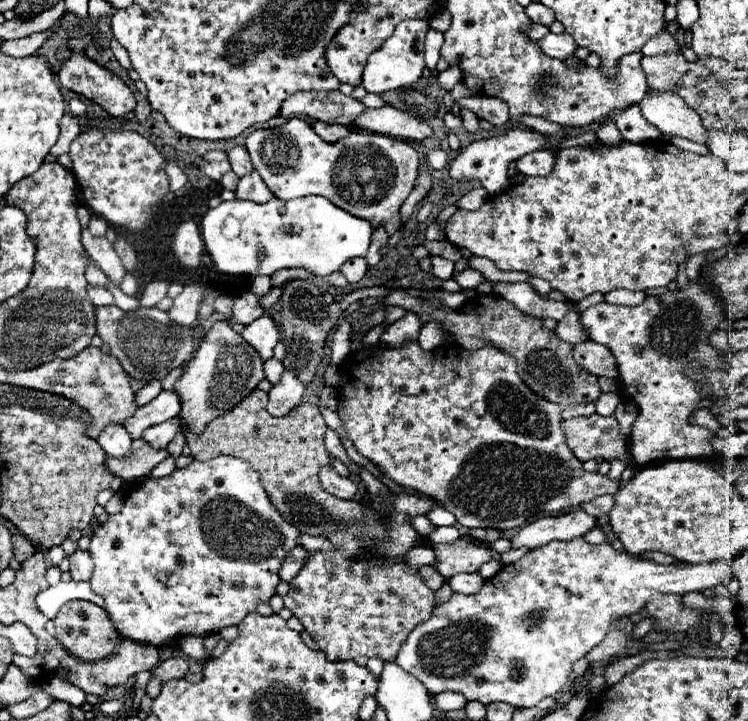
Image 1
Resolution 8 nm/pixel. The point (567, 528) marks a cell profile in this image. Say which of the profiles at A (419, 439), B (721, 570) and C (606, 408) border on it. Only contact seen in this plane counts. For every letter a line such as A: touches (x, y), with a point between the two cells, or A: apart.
A: touches (563, 511)
B: touches (556, 541)
C: apart

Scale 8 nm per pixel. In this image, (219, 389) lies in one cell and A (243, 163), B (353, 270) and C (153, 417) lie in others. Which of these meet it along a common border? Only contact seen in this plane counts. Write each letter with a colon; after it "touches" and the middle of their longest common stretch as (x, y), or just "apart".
A: apart
B: apart
C: touches (180, 401)

